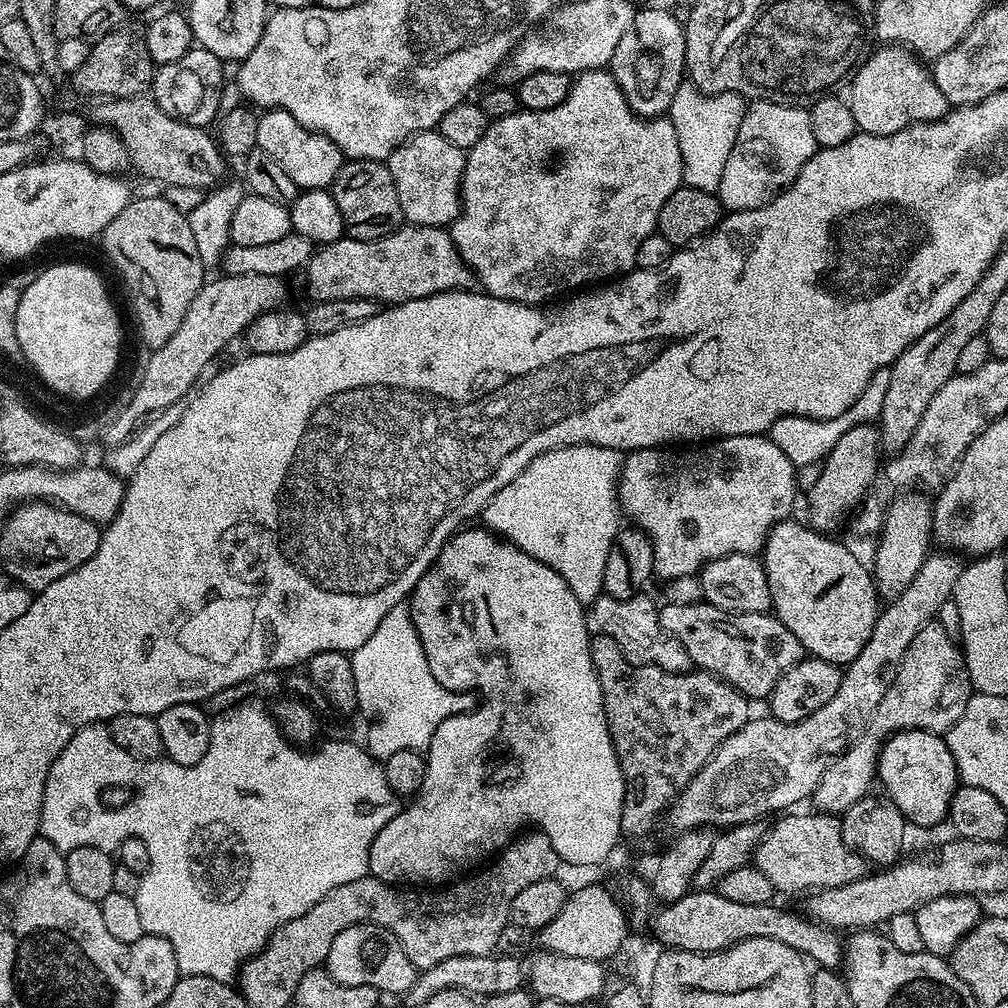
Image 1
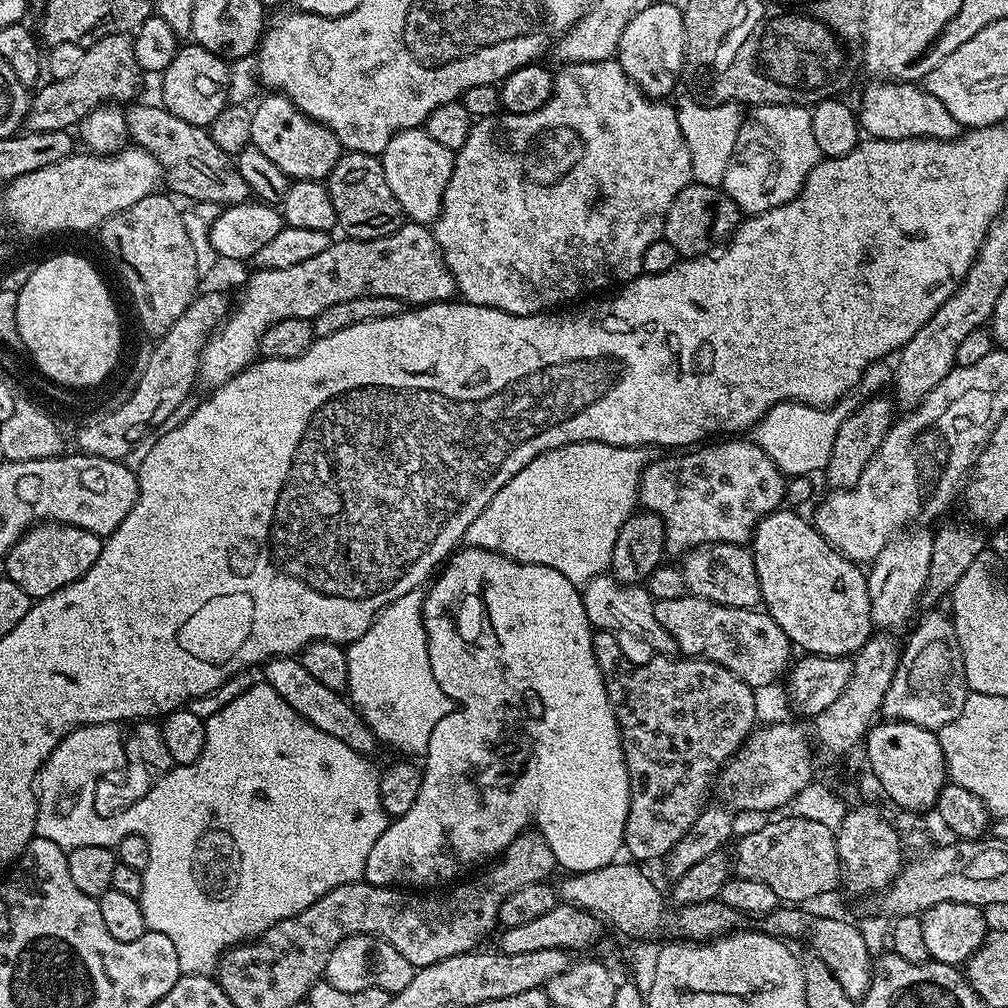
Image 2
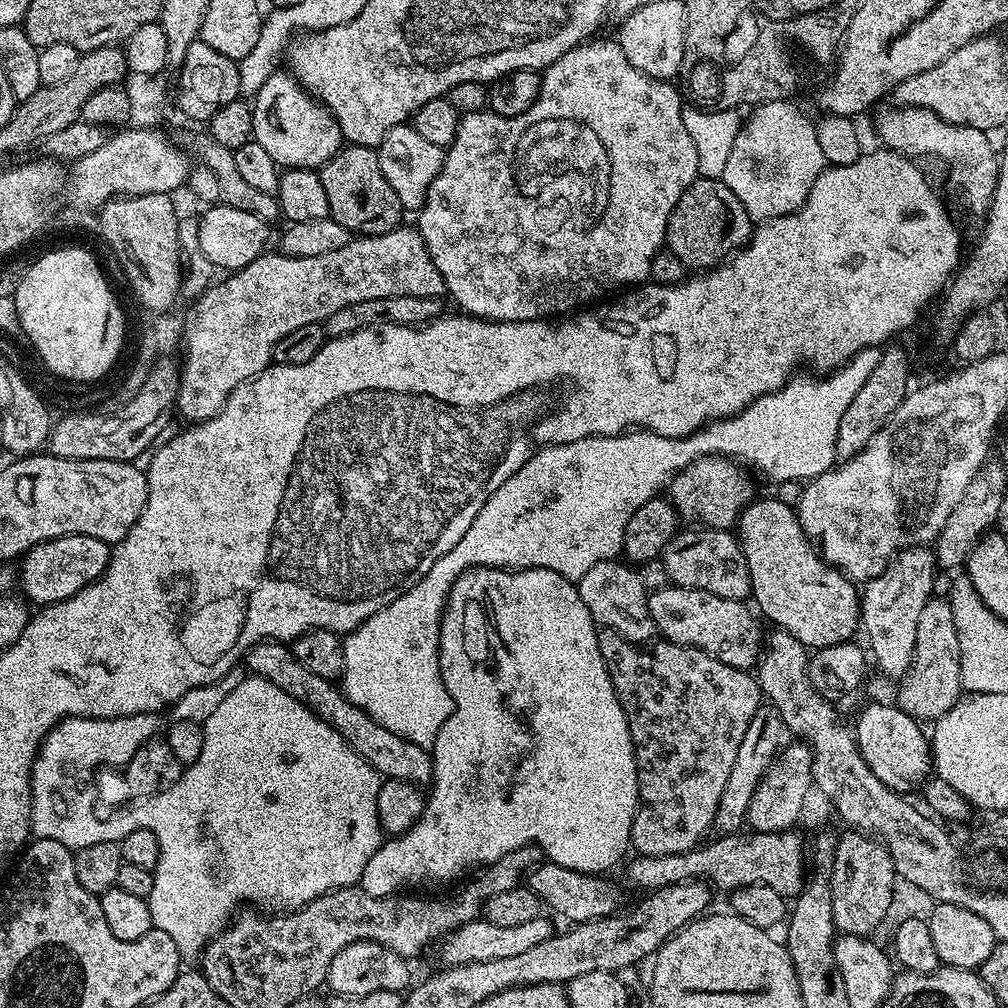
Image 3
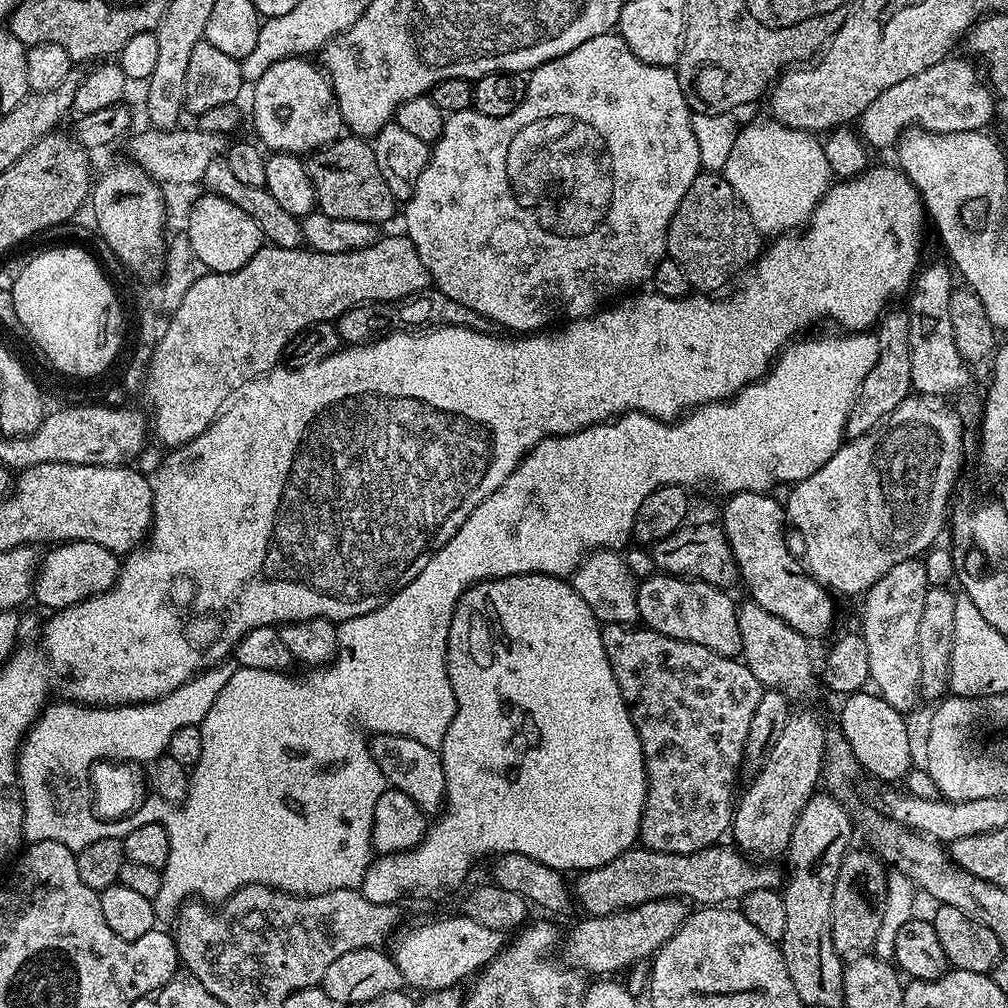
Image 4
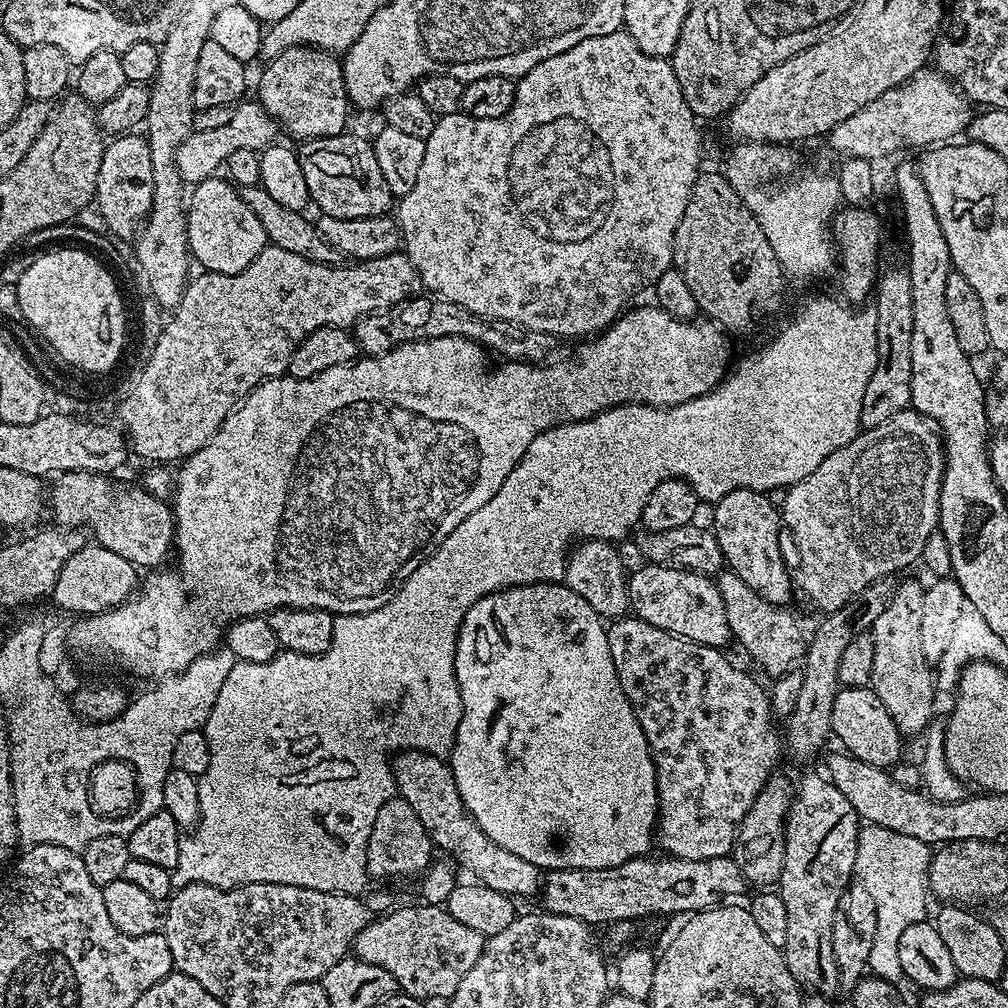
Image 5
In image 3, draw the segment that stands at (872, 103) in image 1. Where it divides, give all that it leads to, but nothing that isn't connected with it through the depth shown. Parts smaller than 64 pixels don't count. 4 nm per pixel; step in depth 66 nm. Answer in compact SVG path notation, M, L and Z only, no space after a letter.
M891 106L884 108L876 116L876 132L880 135L879 143L885 148L890 148L894 152L901 152L903 156L921 158L920 156L933 156L936 160L941 160L944 164L949 164L952 169L948 172L948 188L969 208L972 212L987 213L989 204L992 203L992 195L996 189L996 179L1000 173L1000 162L997 149L992 149L992 144L988 141L989 133L983 128L974 126L962 126L961 124L951 124L938 114L934 114L925 108L914 108L911 106Z

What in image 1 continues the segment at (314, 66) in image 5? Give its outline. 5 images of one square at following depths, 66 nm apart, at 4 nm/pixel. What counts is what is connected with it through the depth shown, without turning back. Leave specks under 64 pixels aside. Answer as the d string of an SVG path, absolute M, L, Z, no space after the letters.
M281 108L265 111L258 122L258 142L256 147L266 150L270 158L276 159L282 165L286 175L302 190L310 188L331 189L334 178L338 178L338 170L346 162L346 157L326 134L318 134L314 130L306 130L294 114Z

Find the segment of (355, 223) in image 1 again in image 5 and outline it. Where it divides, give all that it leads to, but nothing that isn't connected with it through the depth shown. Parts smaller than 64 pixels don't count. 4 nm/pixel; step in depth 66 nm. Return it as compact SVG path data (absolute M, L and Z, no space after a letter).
M348 135L305 140L296 148L296 157L302 166L302 175L306 178L309 201L313 205L317 204L323 215L334 218L374 218L389 215L394 208L394 197L390 186L386 186L386 177L383 176L382 169L378 167L378 154L373 141Z

